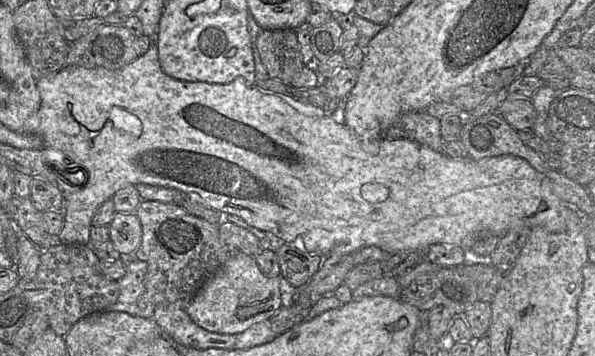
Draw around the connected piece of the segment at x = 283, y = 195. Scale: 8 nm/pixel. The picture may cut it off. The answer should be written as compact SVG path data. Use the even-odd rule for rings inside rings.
M159 29L157 31L157 36L155 36L155 39L150 41L150 47L148 51L145 54L140 55L135 61L133 61L132 63L128 64L123 68L120 68L120 69L108 69L104 67L85 68L82 66L73 65L73 66L67 66L62 70L58 71L57 73L52 74L50 76L37 79L37 89L40 95L41 104L36 114L32 115L30 118L28 118L25 121L23 126L23 133L27 135L38 136L43 142L43 147L53 148L64 153L65 156L68 158L68 161L69 161L68 166L70 169L72 169L72 163L75 163L75 164L78 164L78 167L75 170L83 170L85 173L87 173L87 180L85 181L85 183L82 185L75 185L77 187L71 187L69 186L68 182L62 181L59 178L59 185L63 189L62 195L64 198L64 218L65 218L64 227L60 232L60 234L58 234L58 239L61 241L61 243L64 243L67 245L89 245L90 237L91 237L92 219L98 207L100 207L100 205L102 205L106 200L111 199L118 190L130 185L136 186L138 184L148 184L152 186L161 186L169 189L177 189L184 193L196 193L202 198L202 200L208 206L222 213L238 216L242 218L244 221L246 221L249 225L255 228L258 228L261 231L274 234L275 236L280 238L284 243L288 245L294 246L301 251L305 251L310 254L317 254L319 256L331 256L334 254L354 253L362 247L375 245L384 249L389 253L406 252L406 251L423 251L424 257L425 257L425 250L430 245L452 244L452 245L458 245L465 250L470 248L470 238L477 236L478 234L505 234L508 230L516 226L528 226L529 228L540 227L551 233L561 233L561 232L564 232L566 229L566 223L560 213L561 208L563 207L562 201L554 194L550 180L546 178L546 176L544 176L543 174L536 171L523 158L520 158L518 156L511 156L511 155L501 155L501 156L494 156L494 157L486 157L476 161L454 161L442 156L441 154L431 150L429 147L419 142L407 140L407 139L386 139L386 138L381 139L378 152L376 154L370 154L362 149L361 140L359 140L346 126L344 126L344 124L339 124L335 122L330 116L310 116L310 115L303 114L287 102L285 97L290 97L290 96L279 95L271 91L264 91L255 85L249 86L245 78L241 76L237 77L235 80L227 84L208 83L208 82L202 82L202 81L182 81L182 80L175 79L168 76L162 70L159 62L158 36L159 36ZM113 107L120 107L136 115L142 123L142 133L139 136L135 136L134 131L128 131L122 128L118 128L112 122L110 122L109 113Z

